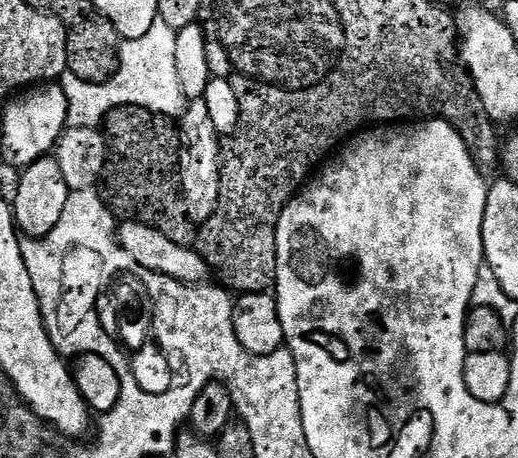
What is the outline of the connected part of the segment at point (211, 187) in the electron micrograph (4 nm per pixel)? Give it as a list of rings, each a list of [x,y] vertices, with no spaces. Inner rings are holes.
[[[192,103],[181,117],[181,151],[179,154],[179,183],[183,200],[191,212],[192,219],[207,220],[219,208],[221,194],[221,133],[209,118],[206,103]]]

